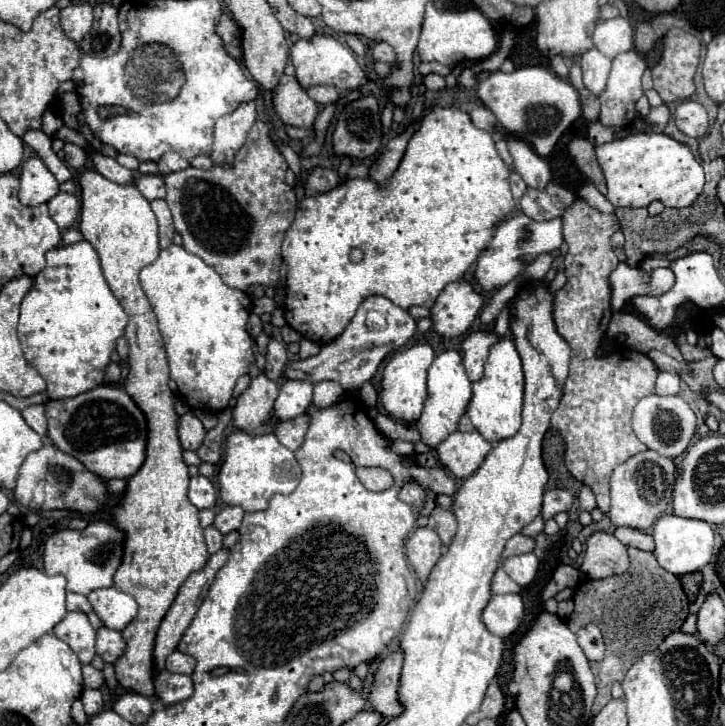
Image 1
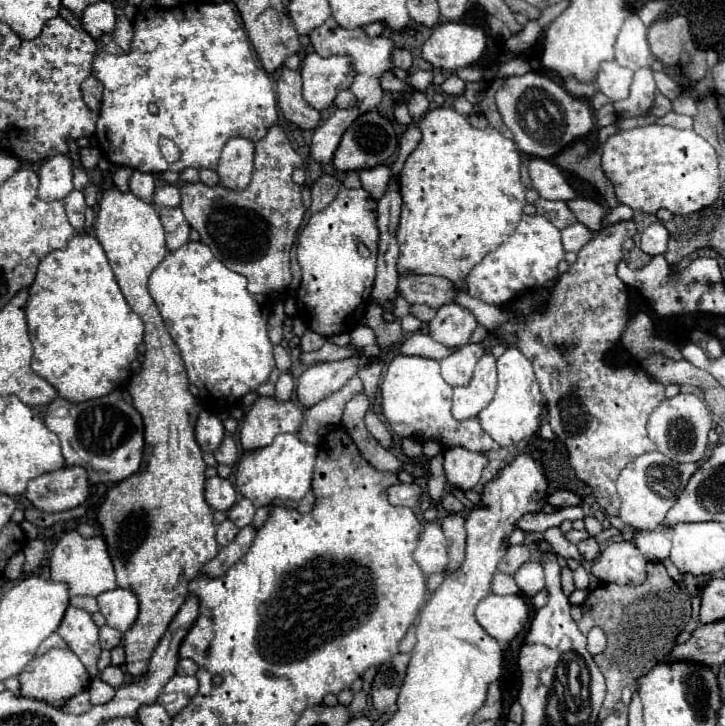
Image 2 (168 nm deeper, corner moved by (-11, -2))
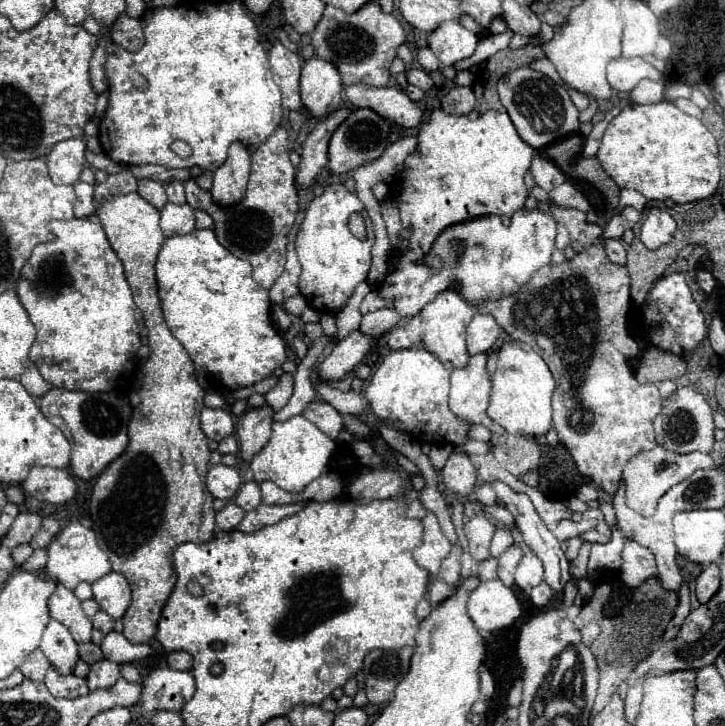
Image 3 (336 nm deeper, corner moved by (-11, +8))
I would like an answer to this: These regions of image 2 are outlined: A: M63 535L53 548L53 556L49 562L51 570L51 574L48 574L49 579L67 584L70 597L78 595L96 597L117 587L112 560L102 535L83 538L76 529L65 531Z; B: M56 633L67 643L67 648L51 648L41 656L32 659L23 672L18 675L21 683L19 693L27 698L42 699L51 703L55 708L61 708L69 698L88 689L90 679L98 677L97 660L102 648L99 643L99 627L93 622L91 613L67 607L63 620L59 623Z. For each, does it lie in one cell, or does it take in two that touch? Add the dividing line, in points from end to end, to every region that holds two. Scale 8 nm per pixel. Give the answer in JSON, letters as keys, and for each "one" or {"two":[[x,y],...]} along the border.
{"A":"one","B":{"two":[[67,647],[78,657],[90,678]]}}

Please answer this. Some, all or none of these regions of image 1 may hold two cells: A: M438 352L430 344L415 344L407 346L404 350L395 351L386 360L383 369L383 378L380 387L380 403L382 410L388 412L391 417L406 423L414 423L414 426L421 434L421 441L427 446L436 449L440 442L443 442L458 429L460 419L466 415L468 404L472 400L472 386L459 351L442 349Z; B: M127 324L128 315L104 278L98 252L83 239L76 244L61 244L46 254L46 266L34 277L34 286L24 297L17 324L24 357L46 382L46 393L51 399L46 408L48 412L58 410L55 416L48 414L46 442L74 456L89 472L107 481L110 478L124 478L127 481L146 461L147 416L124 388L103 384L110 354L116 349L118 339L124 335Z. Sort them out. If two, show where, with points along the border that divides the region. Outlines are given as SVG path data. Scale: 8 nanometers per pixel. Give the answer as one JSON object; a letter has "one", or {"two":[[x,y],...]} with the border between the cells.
{"A":{"two":[[438,352],[427,369],[427,396],[423,402],[421,412],[414,423]]},"B":{"two":[[103,384],[89,388],[76,395],[51,399]]}}

